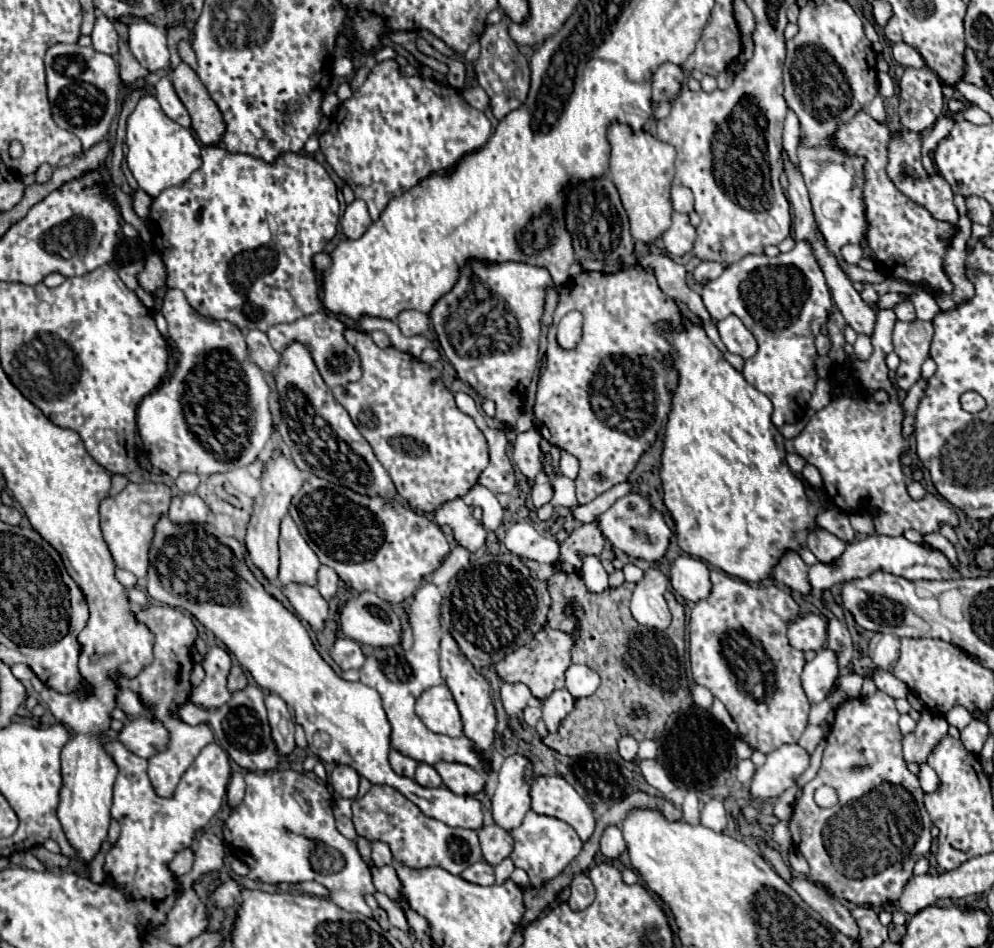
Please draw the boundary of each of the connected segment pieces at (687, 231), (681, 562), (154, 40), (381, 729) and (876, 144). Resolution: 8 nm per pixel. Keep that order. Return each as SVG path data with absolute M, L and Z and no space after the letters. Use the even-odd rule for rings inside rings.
M673 211L671 227L663 233L663 243L667 253L671 253L671 257L683 257L691 253L695 237L697 233L695 227L689 223L689 215Z
M681 555L671 563L669 579L675 593L687 601L699 601L711 593L707 565L689 555Z
M147 21L129 25L129 49L135 59L149 71L157 71L169 65L167 35Z
M161 515L155 525L155 535L149 549L149 573L147 573L147 593L169 607L187 609L205 629L209 629L217 639L225 643L225 647L237 657L243 669L251 673L255 683L271 693L277 693L289 707L295 711L297 723L305 729L305 737L309 749L325 763L343 763L353 767L359 775L369 779L373 785L391 785L401 791L409 801L413 801L427 817L437 819L449 827L465 827L479 829L483 825L481 803L471 795L455 795L447 787L425 789L417 785L413 779L399 777L393 773L387 755L389 755L389 733L391 725L381 707L381 697L375 689L363 683L343 681L315 651L309 633L301 625L301 621L285 609L277 599L273 599L263 585L253 577L245 561L237 559L235 553L223 545L215 535L205 531L201 523L171 523L167 515Z
M865 109L857 111L857 115L847 123L839 123L831 139L831 145L843 151L845 155L865 159L863 203L865 203L865 217L867 217L867 231L865 231L867 247L871 249L871 257L877 261L877 267L885 277L895 277L915 285L921 283L931 293L951 295L953 283L949 281L943 269L943 259L947 255L949 241L957 233L957 227L953 223L935 219L925 207L905 197L889 181L885 173L889 139L891 139L891 133L887 129L887 123L875 121Z

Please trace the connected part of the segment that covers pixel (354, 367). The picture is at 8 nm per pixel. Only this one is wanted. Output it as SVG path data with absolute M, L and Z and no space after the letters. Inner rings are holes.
M321 311L321 313L315 313L315 315L307 315L307 317L303 317L295 323L279 323L275 327L269 327L267 337L269 337L269 341L271 341L271 345L277 353L283 351L285 345L289 345L291 341L295 341L295 339L301 341L311 351L313 361L315 361L317 369L321 371L321 377L333 389L337 385L347 385L347 383L357 381L361 377L359 357L357 357L355 349L343 339L343 331L345 331L345 325L337 317ZM335 351L337 351L337 355L335 355Z

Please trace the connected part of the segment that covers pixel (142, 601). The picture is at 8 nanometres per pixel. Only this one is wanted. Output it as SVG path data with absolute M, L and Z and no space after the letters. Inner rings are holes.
M133 587L133 589L127 591L127 595L129 595L129 601L131 601L131 605L133 605L135 609L143 609L143 607L147 605L147 597L145 597L145 593L143 593L141 589Z

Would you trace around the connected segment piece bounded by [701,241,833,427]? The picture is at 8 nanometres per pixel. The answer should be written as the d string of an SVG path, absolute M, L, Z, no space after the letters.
M799 241L789 253L781 253L777 257L765 257L765 255L747 255L739 263L731 263L725 267L725 271L703 285L701 297L705 301L705 307L713 319L725 319L727 315L737 315L743 325L755 335L759 343L757 355L745 361L743 377L761 393L765 393L773 403L773 415L771 421L775 427L781 427L783 423L795 423L807 409L807 403L811 399L811 393L815 389L817 373L815 373L815 337L821 331L821 325L825 323L829 311L833 309L831 293L825 283L825 277L821 269L817 267L811 249L807 243Z

